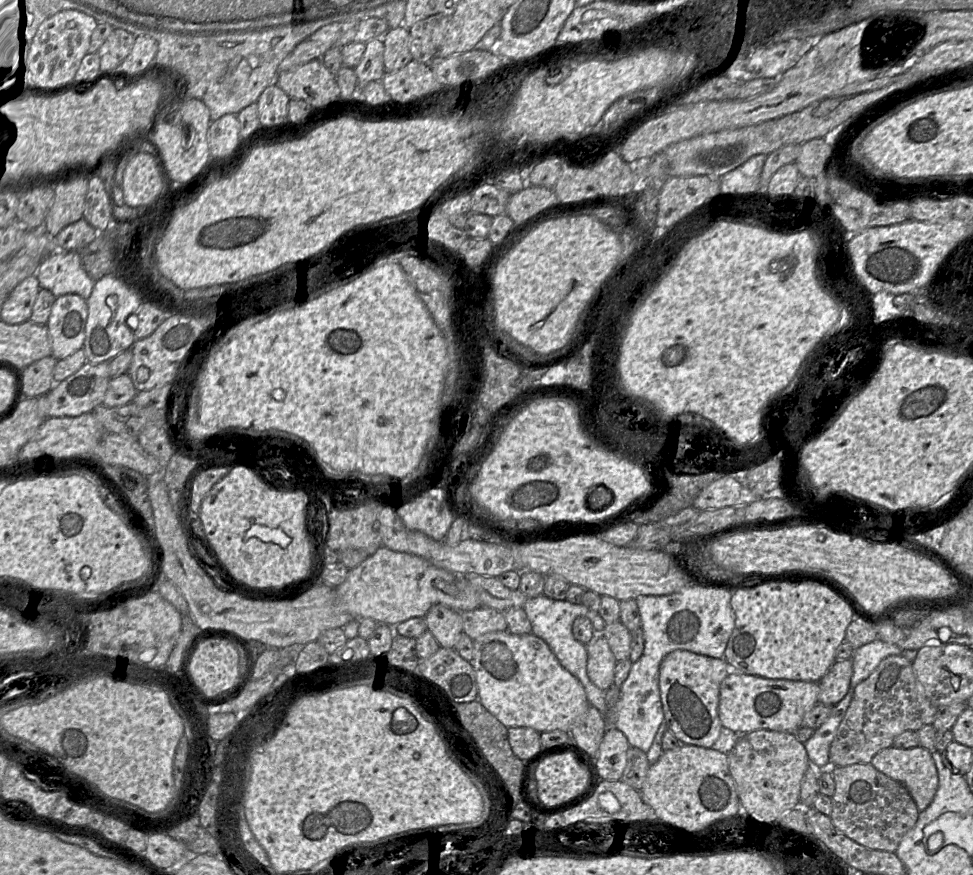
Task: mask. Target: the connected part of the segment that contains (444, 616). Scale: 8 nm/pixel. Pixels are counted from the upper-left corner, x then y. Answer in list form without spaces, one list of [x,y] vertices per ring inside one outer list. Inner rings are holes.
[[[434,604],[424,616],[427,630],[440,647],[454,647],[457,636],[463,631],[461,613],[445,605]]]

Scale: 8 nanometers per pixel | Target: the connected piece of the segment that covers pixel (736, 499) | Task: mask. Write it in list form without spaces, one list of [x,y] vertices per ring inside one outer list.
[[[723,477],[707,486],[695,498],[692,507],[704,511],[747,506],[759,498],[747,486],[738,483],[734,478]]]

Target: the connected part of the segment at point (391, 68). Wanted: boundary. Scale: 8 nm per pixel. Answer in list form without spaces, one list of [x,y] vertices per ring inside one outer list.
[[[402,25],[390,29],[382,39],[384,42],[385,73],[397,72],[413,61],[408,27]]]

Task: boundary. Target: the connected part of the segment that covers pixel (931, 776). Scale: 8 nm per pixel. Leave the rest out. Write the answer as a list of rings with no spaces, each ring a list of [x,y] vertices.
[[[922,746],[911,749],[889,747],[874,755],[869,764],[899,783],[919,812],[932,802],[938,788],[938,774],[927,749]]]

